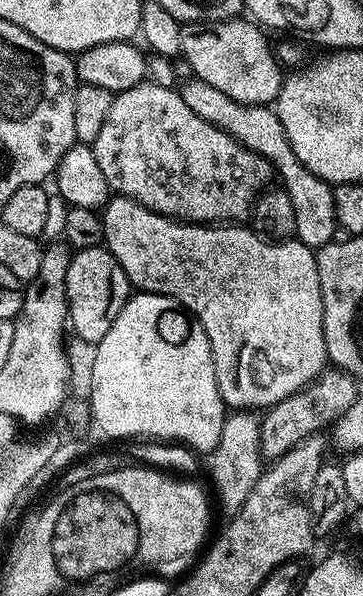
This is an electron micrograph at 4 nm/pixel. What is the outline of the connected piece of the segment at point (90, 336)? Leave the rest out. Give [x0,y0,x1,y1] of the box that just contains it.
[67,245,131,345]

